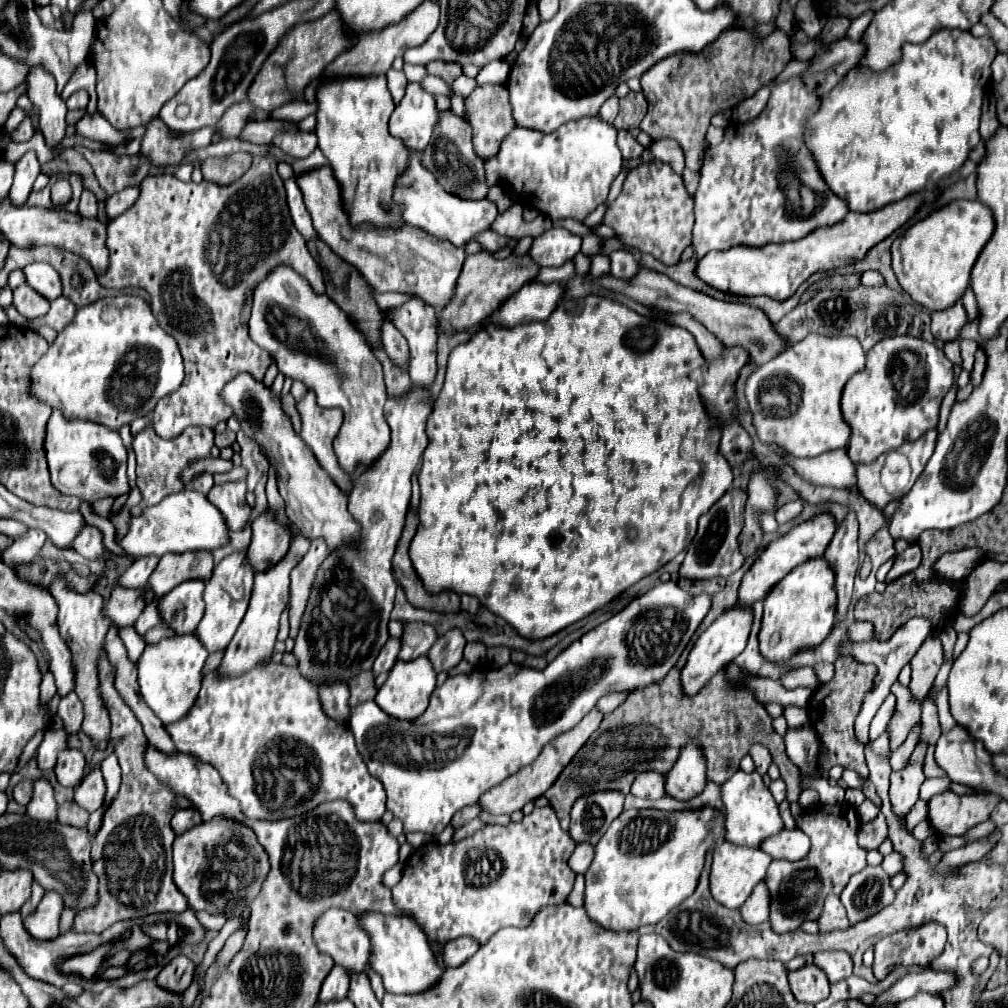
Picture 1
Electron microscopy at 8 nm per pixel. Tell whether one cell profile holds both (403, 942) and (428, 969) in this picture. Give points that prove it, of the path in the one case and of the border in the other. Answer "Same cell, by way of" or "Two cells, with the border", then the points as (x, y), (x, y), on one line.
Same cell, by way of (416, 954)

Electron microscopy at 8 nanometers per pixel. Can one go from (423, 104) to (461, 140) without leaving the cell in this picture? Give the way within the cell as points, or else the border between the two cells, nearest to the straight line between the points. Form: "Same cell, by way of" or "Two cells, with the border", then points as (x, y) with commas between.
Two cells, with the border (419, 154), (427, 147), (427, 144), (431, 141), (431, 136), (433, 135), (436, 126), (436, 119), (438, 119), (438, 110)

